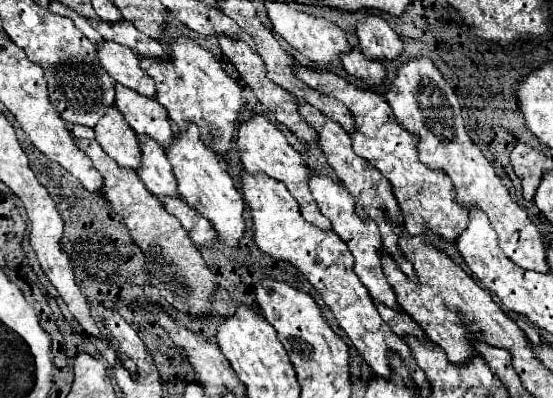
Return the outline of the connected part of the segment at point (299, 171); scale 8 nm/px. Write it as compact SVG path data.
M252 115L248 121L242 121L236 133L236 145L238 145L238 153L240 153L240 161L242 165L248 169L248 173L266 173L272 179L282 181L288 191L294 195L294 199L298 199L300 203L300 211L306 217L306 221L314 223L320 229L330 229L330 221L320 213L310 189L308 189L308 165L302 161L300 153L286 141L286 135L274 125L270 123L268 117L264 115Z

